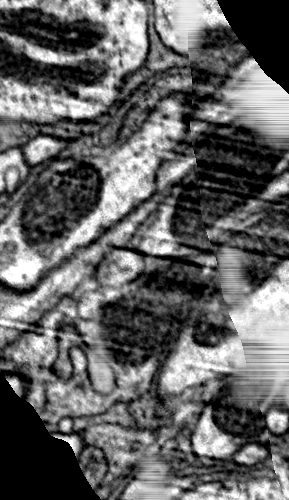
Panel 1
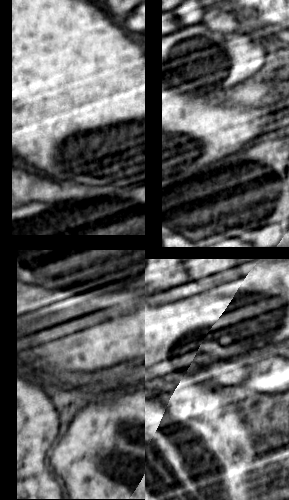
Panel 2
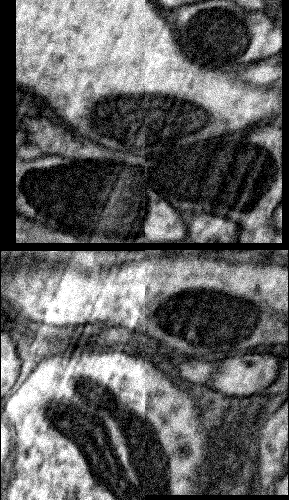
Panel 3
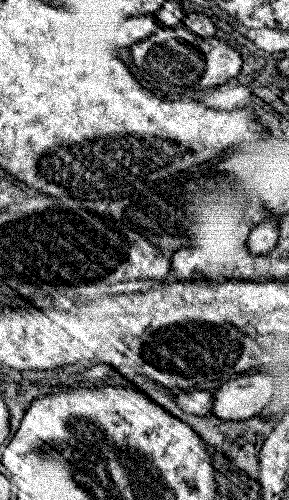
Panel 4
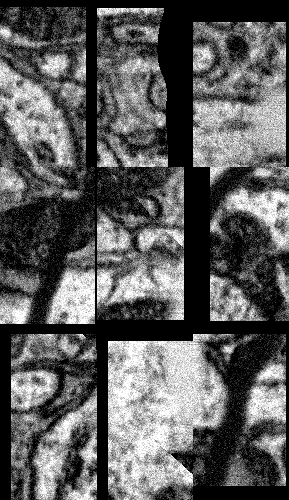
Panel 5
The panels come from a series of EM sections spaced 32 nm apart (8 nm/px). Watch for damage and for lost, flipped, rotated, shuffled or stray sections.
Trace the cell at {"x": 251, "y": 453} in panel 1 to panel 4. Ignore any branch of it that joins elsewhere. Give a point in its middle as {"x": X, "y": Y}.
{"x": 200, "y": 24}

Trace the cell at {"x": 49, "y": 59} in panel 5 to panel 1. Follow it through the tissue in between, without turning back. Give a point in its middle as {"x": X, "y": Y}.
{"x": 42, "y": 149}

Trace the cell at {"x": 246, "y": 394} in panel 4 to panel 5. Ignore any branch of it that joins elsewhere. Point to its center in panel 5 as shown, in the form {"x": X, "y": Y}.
{"x": 24, "y": 390}

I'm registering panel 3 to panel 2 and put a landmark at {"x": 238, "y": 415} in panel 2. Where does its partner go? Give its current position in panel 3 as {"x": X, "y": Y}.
{"x": 191, "y": 412}

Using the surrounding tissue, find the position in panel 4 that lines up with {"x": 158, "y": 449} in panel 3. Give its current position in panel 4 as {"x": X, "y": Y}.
{"x": 162, "y": 484}

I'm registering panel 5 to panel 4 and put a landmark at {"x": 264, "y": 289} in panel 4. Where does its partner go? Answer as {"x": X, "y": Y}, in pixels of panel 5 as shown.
{"x": 201, "y": 108}

